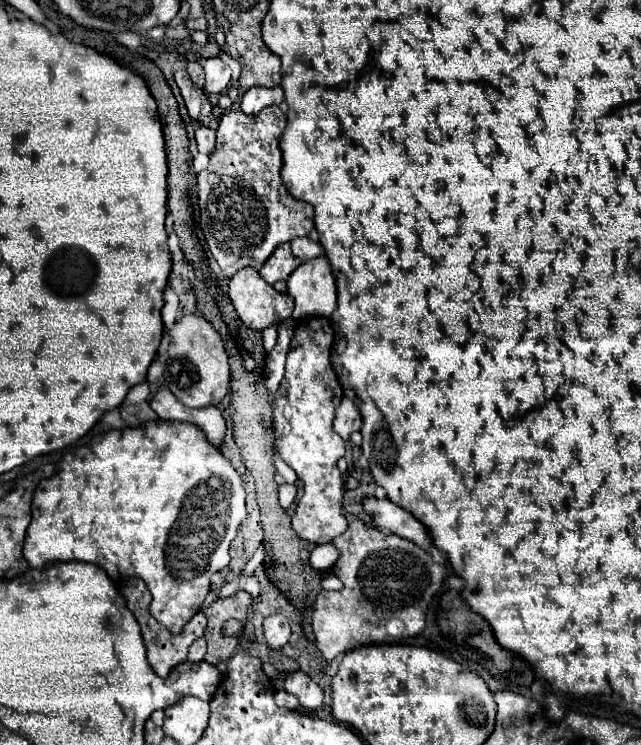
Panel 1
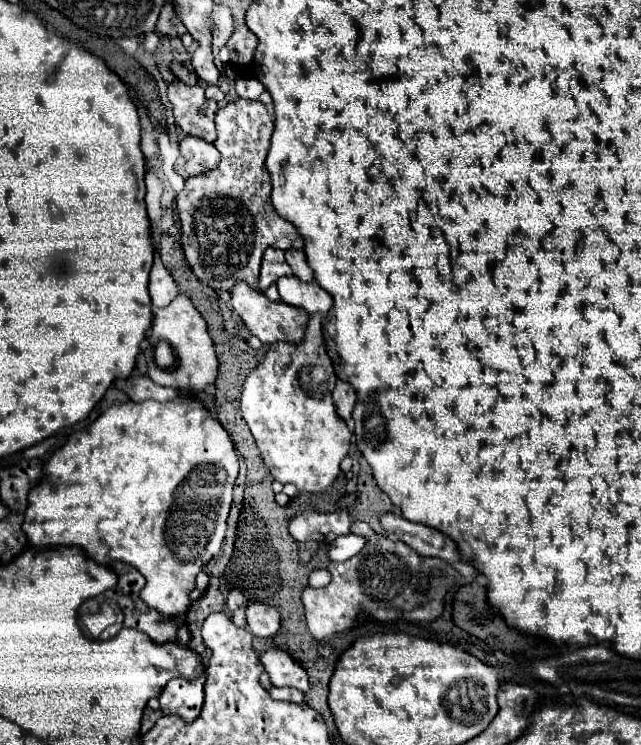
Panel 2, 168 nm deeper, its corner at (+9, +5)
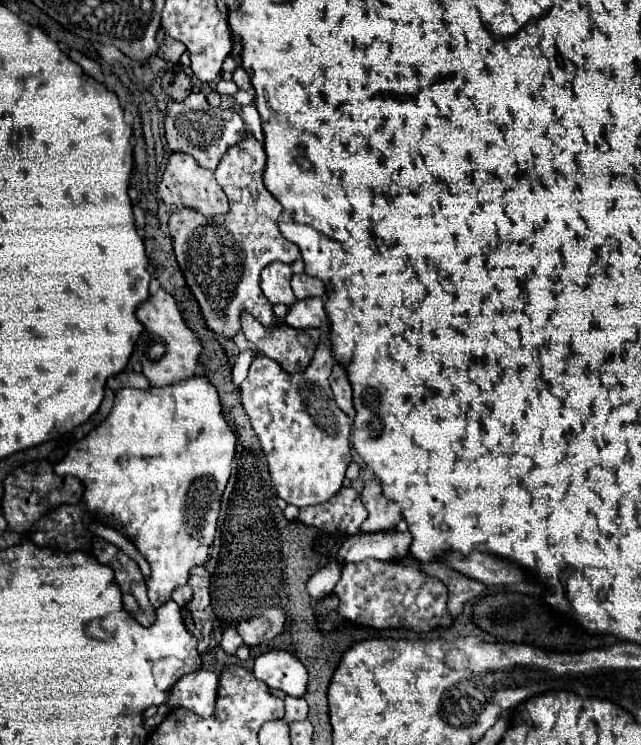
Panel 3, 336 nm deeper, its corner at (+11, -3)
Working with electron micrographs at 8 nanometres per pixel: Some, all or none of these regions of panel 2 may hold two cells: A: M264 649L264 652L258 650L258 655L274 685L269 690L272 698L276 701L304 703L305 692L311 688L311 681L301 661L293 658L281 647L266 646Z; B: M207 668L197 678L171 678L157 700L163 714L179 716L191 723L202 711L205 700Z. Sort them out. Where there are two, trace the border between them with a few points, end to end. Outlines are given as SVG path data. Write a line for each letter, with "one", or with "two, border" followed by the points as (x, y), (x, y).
A: two, border (274, 687), (289, 686), (300, 689), (304, 693)
B: one

